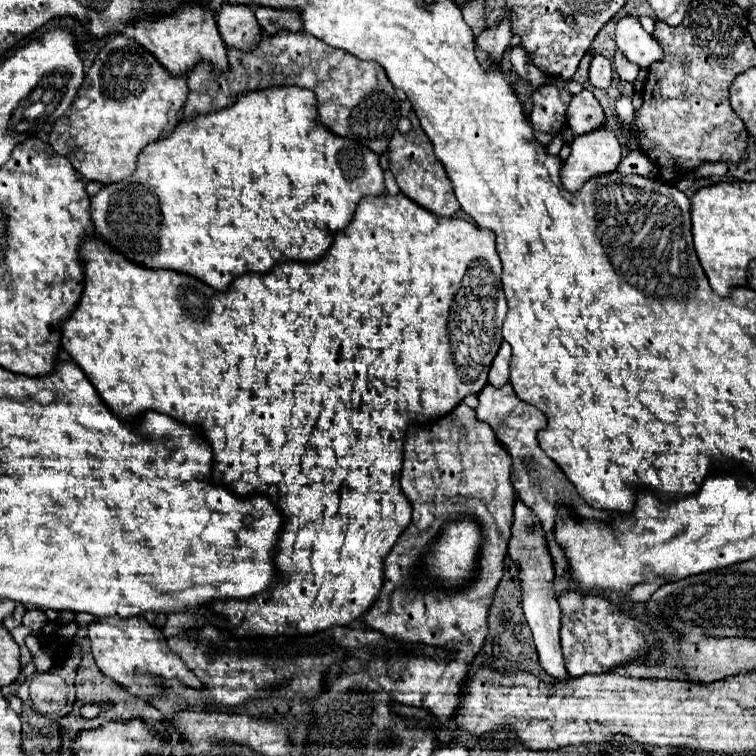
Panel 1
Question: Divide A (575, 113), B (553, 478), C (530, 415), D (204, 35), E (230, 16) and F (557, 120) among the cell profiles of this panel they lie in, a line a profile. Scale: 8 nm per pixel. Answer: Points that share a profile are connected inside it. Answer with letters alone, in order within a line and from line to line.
A
B C
D
E
F

